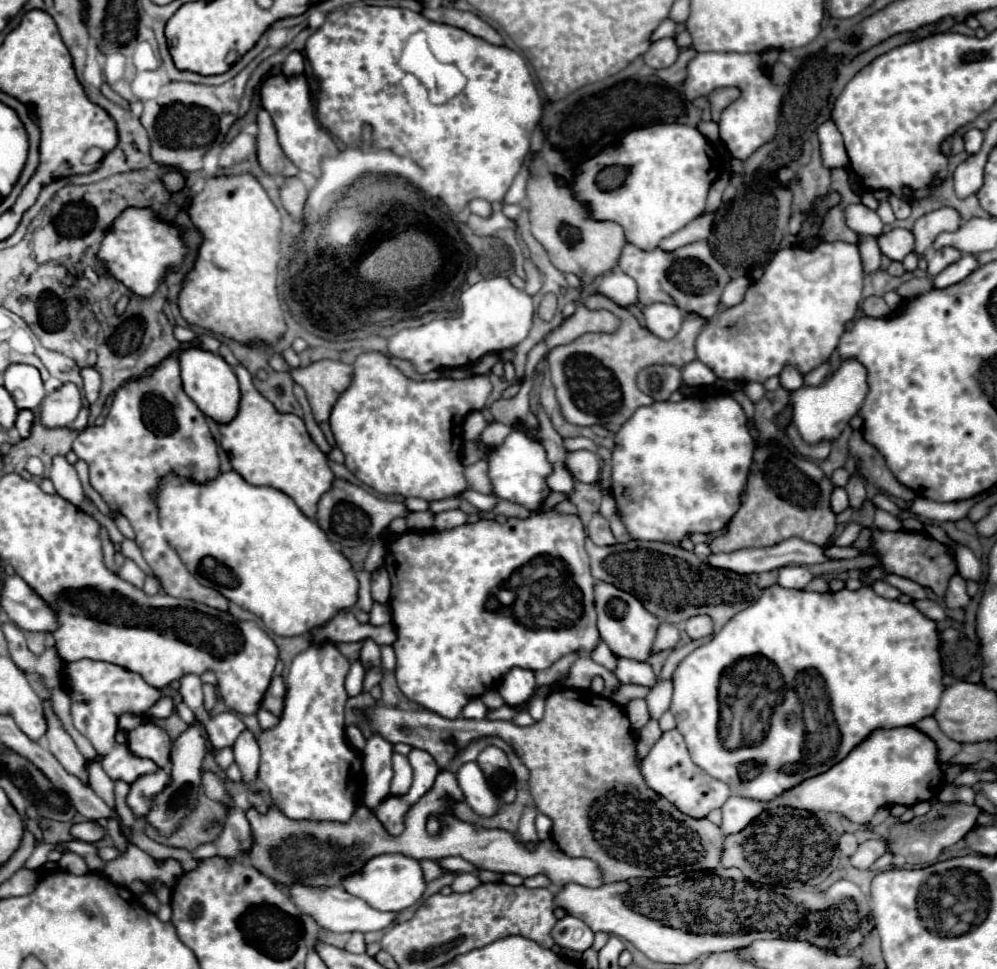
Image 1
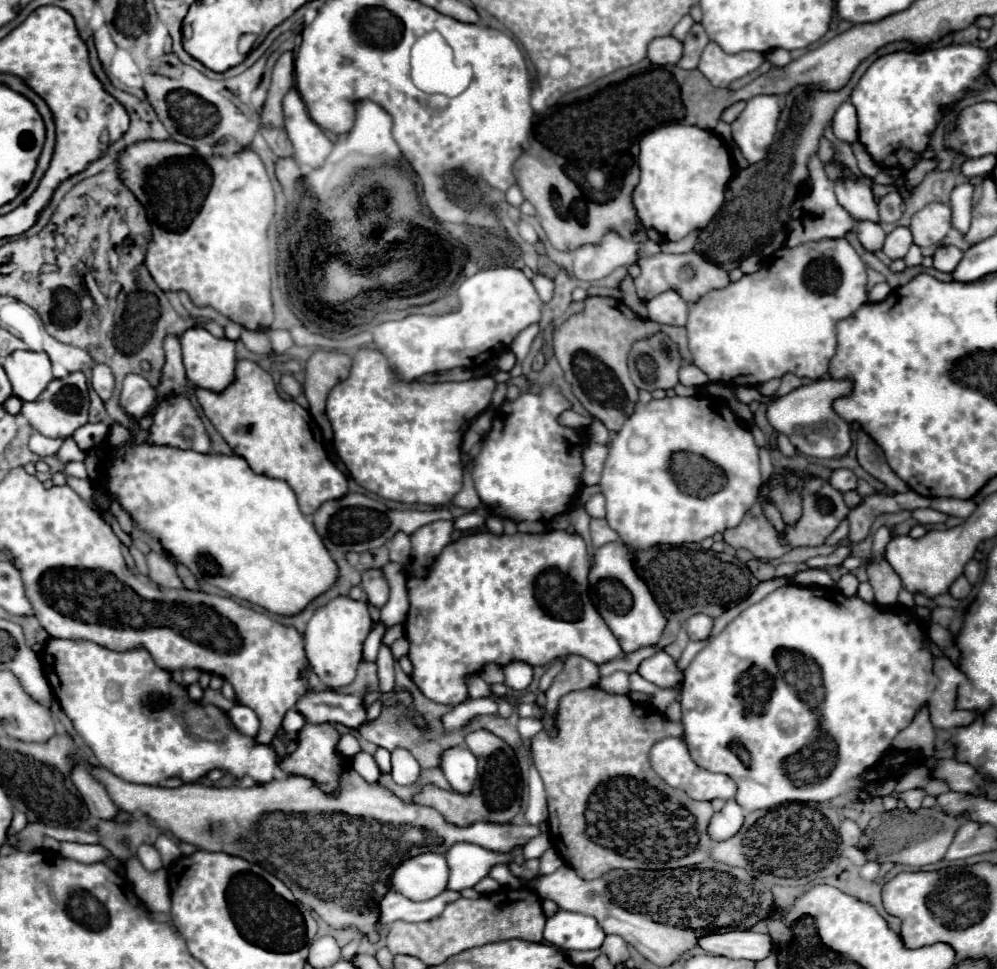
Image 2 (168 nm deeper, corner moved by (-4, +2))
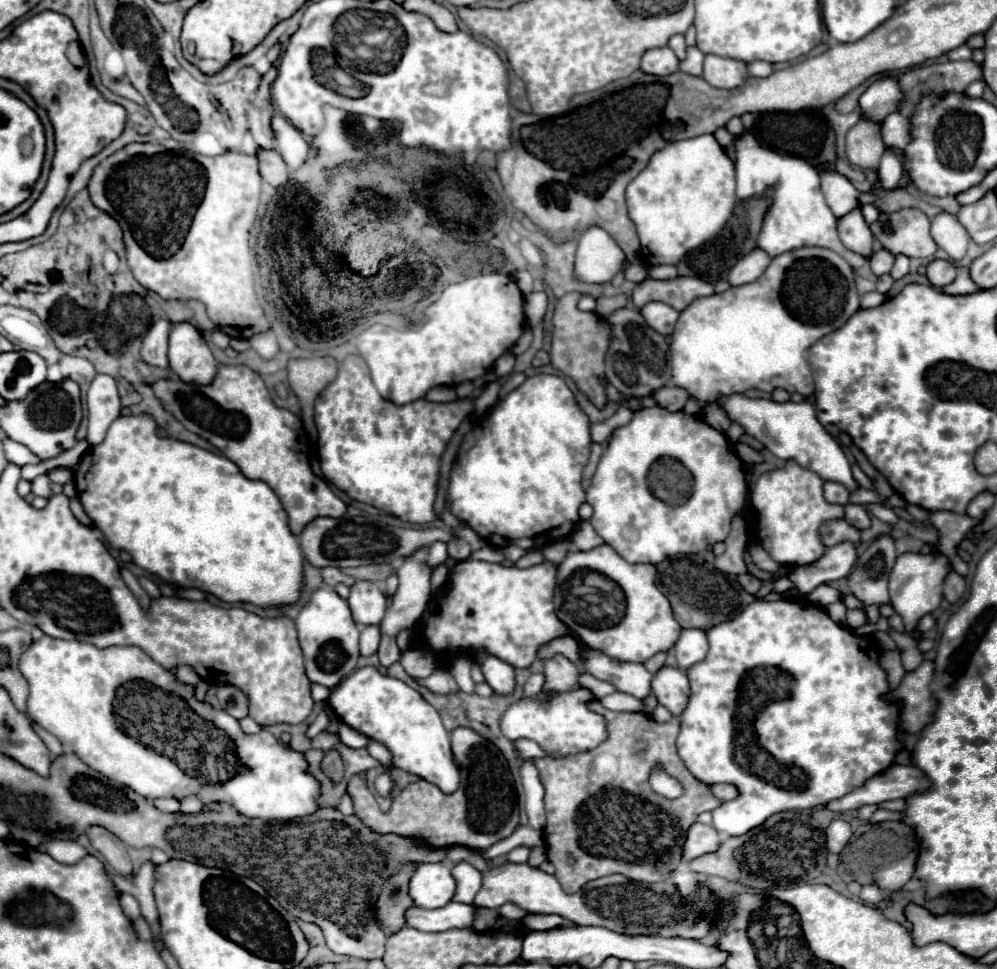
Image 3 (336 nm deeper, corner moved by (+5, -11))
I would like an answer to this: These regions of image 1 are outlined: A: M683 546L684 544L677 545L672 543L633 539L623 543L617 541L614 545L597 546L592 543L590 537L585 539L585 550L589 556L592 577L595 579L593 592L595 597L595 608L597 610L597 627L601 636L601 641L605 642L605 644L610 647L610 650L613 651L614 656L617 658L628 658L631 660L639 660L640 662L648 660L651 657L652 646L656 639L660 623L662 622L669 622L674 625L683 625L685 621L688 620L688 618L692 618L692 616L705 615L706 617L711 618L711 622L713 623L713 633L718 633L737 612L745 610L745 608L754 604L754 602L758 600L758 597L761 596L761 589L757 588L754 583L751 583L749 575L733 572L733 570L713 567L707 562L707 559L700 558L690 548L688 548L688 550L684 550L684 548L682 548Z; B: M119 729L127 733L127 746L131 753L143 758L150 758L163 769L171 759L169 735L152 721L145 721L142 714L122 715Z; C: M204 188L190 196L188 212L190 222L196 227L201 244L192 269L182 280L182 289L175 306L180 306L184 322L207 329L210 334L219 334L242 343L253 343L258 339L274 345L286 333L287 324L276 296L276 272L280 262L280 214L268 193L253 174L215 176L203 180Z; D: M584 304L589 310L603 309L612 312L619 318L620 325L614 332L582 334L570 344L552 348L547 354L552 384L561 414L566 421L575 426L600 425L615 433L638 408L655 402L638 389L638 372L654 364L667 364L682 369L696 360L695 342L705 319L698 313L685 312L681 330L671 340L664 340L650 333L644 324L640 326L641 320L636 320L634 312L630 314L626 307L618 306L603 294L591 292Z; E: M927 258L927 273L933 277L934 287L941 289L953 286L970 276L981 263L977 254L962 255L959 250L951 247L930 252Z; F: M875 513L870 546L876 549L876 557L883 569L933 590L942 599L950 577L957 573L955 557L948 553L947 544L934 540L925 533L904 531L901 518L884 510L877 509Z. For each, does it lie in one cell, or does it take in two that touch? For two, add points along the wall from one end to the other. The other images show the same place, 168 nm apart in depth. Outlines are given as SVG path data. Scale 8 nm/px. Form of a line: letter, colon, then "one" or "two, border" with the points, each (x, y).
A: two, border (595, 581), (607, 581), (631, 593), (652, 614), (662, 621)
B: one
C: one
D: one
E: two, border (963, 255), (947, 266), (932, 276)
F: two, border (874, 528), (886, 531), (903, 530)

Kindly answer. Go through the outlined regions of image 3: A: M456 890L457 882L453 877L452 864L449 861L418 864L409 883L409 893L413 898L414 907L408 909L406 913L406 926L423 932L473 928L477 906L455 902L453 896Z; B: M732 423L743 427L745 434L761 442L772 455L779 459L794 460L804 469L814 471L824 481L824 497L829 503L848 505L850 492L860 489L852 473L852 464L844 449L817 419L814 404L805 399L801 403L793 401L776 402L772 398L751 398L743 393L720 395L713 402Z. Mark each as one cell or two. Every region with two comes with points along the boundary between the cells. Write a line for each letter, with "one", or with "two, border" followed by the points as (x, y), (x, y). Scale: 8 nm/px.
A: two, border (452, 900), (436, 908), (414, 906)
B: two, border (824, 482), (826, 480), (833, 480), (842, 484), (850, 491)

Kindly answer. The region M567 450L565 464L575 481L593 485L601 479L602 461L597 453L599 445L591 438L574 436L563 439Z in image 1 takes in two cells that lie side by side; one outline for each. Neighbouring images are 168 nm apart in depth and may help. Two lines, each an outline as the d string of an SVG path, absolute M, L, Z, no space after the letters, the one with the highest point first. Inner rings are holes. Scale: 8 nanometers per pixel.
M574 436L563 439L563 446L567 452L573 452L586 449L591 452L597 451L599 445L594 443L591 438L583 436Z
M583 449L567 452L565 464L575 481L593 485L601 479L602 461L597 451Z

